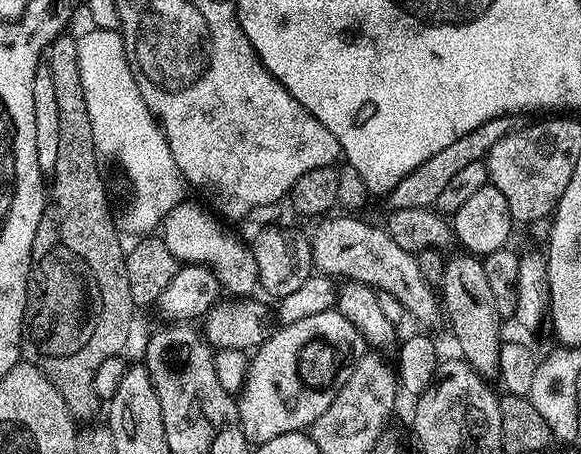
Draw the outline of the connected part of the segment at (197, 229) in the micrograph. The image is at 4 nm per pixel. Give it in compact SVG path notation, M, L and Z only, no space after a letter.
M184 201L170 210L161 224L163 243L179 262L209 267L218 278L220 286L226 290L228 288L230 294L237 297L252 294L258 288L252 250L227 234L219 225L220 220L208 208L205 209L190 201Z

